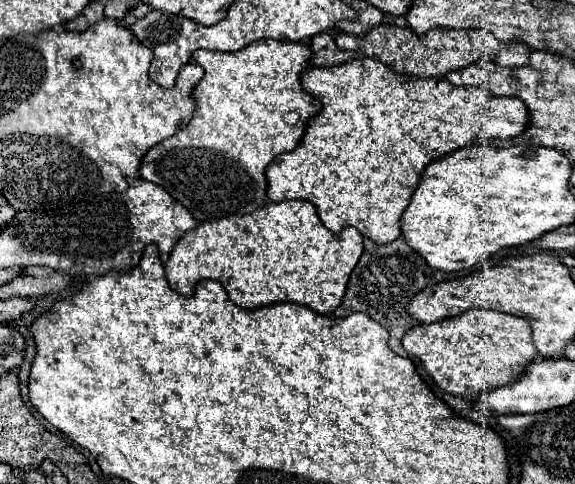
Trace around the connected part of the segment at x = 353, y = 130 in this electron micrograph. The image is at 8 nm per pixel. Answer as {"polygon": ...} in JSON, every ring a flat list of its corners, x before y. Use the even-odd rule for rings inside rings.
{"polygon":[[356,58,352,62,344,62,344,64,336,64,336,66,308,66,302,74,300,74,300,82,302,82,302,88,312,94,320,104,320,112,310,118,308,126,306,126,306,132,304,136,300,138,300,144,292,150,292,152,284,152,280,156,276,156,270,166,266,168,266,180,268,180,268,200,272,202,280,202,280,200,308,200,316,206,318,210,318,216,322,220,322,224,330,230,330,232,340,232,344,230,346,226,356,226,362,236,378,242,378,244,388,244,392,240,396,240,400,236,400,216,406,212,406,208,410,206,410,198,420,182,420,174,422,170,426,168,426,164,430,164,432,160,438,160,440,156,446,156,448,152,454,152,458,148,464,148,464,146,470,146,474,140,506,140,508,136,518,136,526,126,528,126,528,110,524,106,524,102,520,98,500,98,500,96,494,96,490,94,488,90,484,88,468,88,468,86,454,86,450,84,446,78,428,78,428,80,422,80,422,78,416,78,416,76,406,76,406,74,400,74,400,80,398,76,382,62,374,60,374,58]]}

